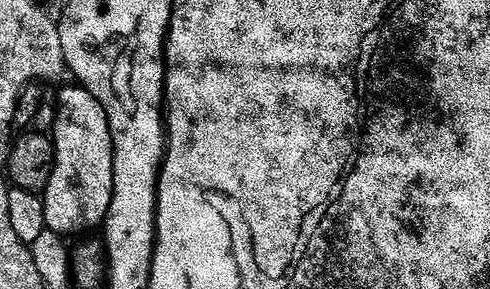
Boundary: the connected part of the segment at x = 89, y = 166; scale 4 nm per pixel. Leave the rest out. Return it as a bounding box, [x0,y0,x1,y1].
[43,83,113,235]

